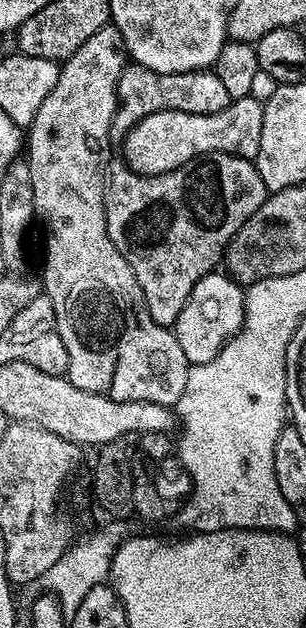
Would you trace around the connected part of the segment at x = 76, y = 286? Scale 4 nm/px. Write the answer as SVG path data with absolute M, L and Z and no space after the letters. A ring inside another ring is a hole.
M110 23L101 27L101 31L89 35L89 39L85 39L85 43L62 62L53 91L45 95L45 103L41 103L29 126L25 157L33 174L33 203L38 220L41 225L43 221L48 229L47 262L43 265L41 289L45 296L53 299L57 331L61 331L61 343L65 343L65 351L69 351L69 367L65 375L73 387L118 401L144 401L175 407L185 391L185 379L189 379L191 366L174 332L166 325L158 325L149 315L137 275L133 275L133 267L125 255L117 251L107 230L107 164L111 161L113 142L111 124L119 105L119 80L128 64L121 31Z

